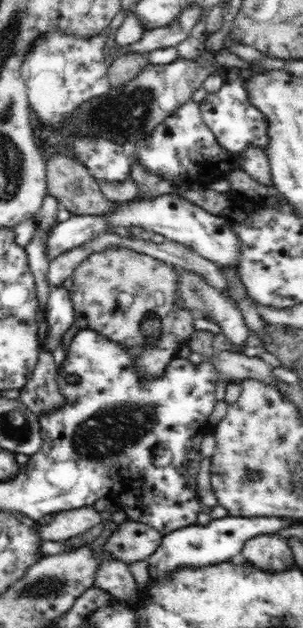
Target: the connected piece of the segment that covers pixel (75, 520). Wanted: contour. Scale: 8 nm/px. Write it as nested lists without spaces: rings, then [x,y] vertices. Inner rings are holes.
[[[97,505],[84,506],[54,514],[52,522],[42,524],[36,529],[36,534],[44,541],[62,542],[80,533],[86,533],[103,521]]]

